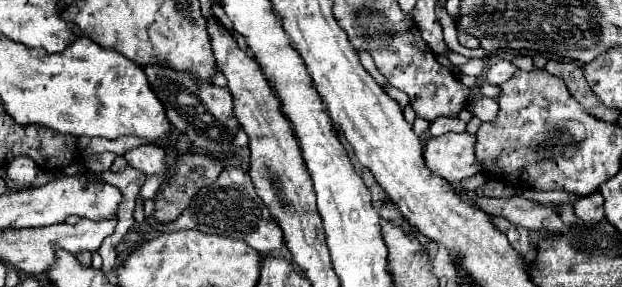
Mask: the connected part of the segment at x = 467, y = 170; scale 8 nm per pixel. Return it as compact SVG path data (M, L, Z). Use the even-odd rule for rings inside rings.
M467 132L429 138L423 156L429 170L447 182L461 182L483 170L475 158L475 136Z

